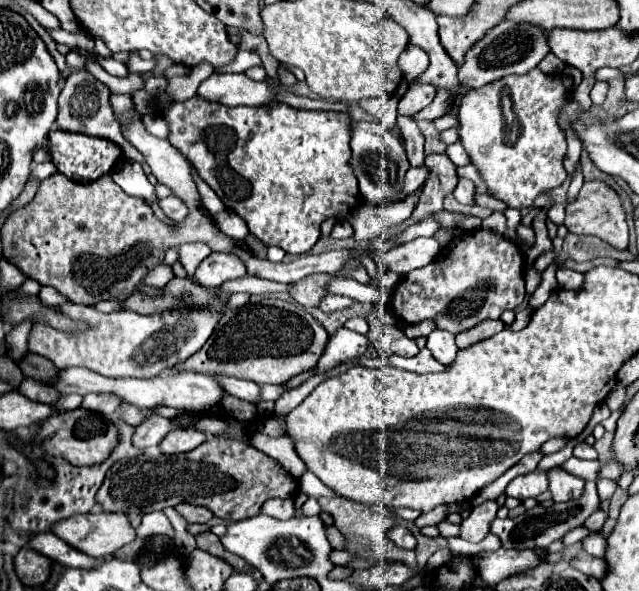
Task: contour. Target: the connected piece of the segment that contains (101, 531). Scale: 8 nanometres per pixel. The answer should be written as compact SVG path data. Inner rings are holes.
M91 512L91 514L73 514L71 518L65 518L57 522L51 530L55 536L65 540L75 550L93 556L93 558L105 558L113 554L117 548L129 544L135 538L135 530L131 528L125 514L109 514L109 512Z

